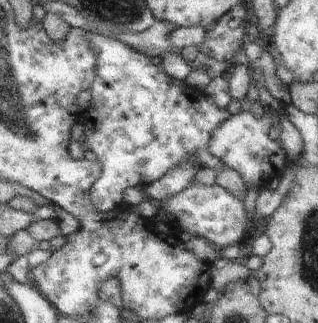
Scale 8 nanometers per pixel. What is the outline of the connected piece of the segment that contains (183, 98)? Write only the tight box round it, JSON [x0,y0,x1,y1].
[82,31,232,212]

